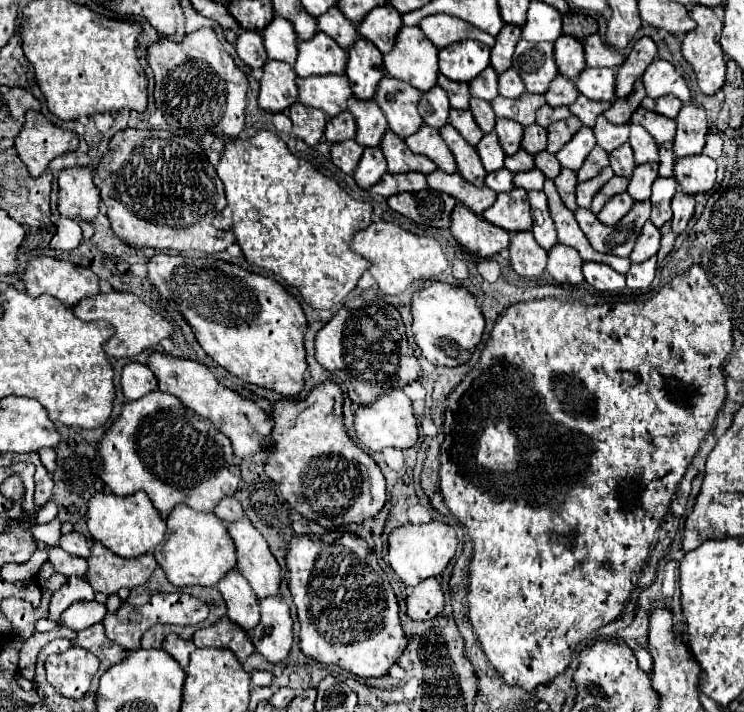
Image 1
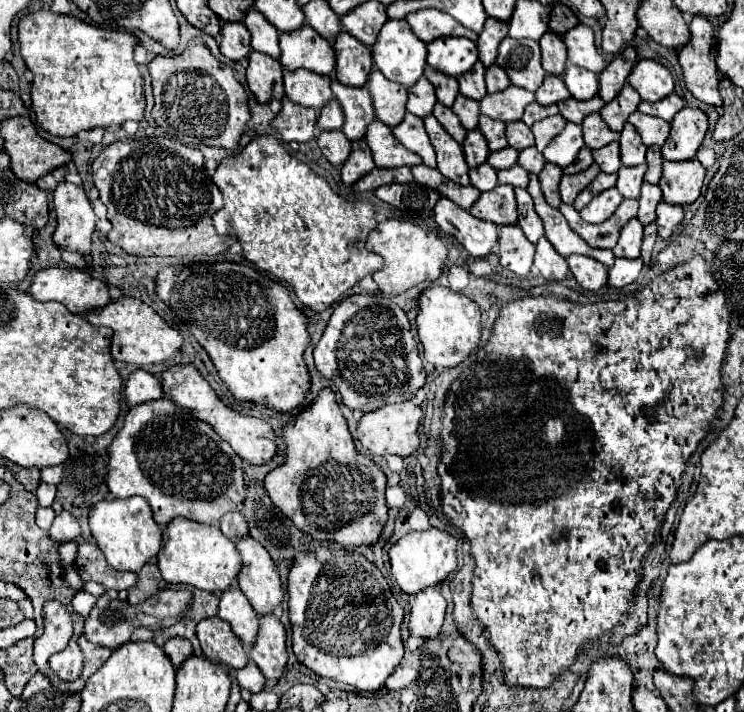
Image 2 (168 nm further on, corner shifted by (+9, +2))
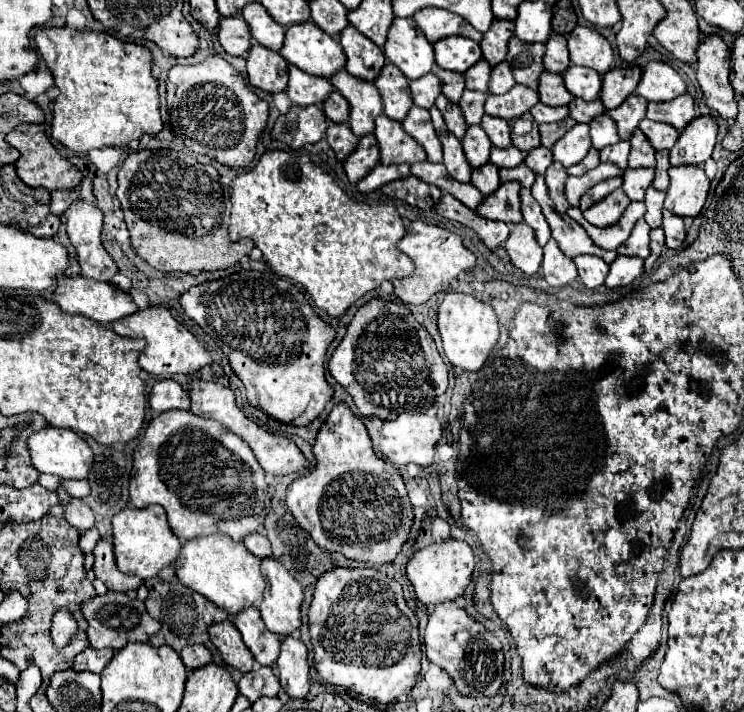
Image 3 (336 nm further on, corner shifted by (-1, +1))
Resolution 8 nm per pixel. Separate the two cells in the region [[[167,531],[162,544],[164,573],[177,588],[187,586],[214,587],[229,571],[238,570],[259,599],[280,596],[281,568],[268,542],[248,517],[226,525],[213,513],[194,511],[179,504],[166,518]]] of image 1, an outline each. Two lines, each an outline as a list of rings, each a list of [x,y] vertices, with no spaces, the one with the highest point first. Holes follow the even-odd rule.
[[[179,504],[166,518],[167,531],[162,544],[164,573],[168,581],[177,588],[187,586],[214,587],[229,571],[237,570],[237,553],[234,540],[228,534],[227,525],[213,513],[194,511],[191,507]]]
[[[248,517],[227,526],[237,553],[237,570],[245,577],[259,599],[280,596],[281,568],[268,542]]]

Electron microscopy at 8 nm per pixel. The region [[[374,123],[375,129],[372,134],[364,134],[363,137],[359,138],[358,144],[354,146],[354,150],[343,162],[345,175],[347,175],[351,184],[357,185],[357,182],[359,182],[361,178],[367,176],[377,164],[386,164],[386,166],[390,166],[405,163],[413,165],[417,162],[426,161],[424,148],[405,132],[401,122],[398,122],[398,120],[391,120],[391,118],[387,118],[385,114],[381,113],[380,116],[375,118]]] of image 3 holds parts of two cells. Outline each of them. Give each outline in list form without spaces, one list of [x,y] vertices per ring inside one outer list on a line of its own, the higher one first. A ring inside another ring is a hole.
[[[385,114],[375,118],[375,136],[379,151],[380,164],[398,165],[426,161],[426,153],[414,138],[405,132],[403,125],[398,120],[391,120]]]
[[[364,134],[359,138],[354,150],[343,162],[345,175],[351,184],[357,185],[377,164],[380,164],[380,151],[373,134]]]

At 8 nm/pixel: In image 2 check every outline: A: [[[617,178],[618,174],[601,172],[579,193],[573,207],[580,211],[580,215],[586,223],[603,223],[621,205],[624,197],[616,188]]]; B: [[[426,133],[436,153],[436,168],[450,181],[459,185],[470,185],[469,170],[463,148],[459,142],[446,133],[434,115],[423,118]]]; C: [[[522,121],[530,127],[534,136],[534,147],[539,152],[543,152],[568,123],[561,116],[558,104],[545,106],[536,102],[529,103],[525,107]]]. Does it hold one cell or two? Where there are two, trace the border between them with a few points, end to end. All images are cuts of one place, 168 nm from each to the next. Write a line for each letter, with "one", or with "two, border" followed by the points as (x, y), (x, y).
A: two, border (615, 187), (612, 186), (599, 192), (580, 211)
B: one
C: two, border (559, 114), (545, 117), (535, 122), (530, 128)

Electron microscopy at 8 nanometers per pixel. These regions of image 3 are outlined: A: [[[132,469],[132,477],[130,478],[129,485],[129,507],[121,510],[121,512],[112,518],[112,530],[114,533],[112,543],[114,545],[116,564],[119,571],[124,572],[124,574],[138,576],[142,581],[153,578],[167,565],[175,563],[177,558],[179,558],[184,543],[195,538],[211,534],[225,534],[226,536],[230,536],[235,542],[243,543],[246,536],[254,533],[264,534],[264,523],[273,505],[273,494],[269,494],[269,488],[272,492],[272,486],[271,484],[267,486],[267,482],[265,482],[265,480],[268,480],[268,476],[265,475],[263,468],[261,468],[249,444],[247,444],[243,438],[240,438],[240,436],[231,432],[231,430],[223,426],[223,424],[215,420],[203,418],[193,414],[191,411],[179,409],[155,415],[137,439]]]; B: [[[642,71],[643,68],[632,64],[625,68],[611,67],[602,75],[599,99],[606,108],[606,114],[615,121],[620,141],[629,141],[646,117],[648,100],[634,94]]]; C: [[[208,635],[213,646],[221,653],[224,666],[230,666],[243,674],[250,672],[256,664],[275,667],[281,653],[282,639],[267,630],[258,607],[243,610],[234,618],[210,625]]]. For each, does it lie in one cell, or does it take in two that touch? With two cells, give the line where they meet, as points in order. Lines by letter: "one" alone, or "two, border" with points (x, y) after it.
A: two, border (129, 506), (145, 508), (151, 504), (160, 505), (165, 511), (168, 526), (183, 543)
B: two, border (633, 94), (631, 93), (621, 103), (606, 111)
C: two, border (233, 618), (234, 626), (240, 634), (242, 642), (257, 663)

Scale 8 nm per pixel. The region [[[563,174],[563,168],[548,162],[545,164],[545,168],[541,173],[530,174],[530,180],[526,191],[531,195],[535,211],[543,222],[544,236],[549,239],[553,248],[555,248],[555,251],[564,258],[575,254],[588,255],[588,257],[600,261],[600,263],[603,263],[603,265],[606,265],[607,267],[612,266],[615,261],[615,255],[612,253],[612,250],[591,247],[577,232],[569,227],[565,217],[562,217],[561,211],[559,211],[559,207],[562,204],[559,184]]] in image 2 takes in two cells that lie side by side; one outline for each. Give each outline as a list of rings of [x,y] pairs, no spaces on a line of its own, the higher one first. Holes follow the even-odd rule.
[[[548,162],[545,164],[545,168],[541,173],[538,174],[543,196],[553,208],[559,208],[562,204],[559,184],[563,174],[563,168]]]
[[[530,174],[530,180],[526,191],[531,195],[535,211],[544,225],[544,236],[549,239],[555,251],[562,257],[569,255],[588,255],[603,265],[610,267],[615,261],[612,250],[597,249],[591,247],[573,229],[571,229],[562,217],[559,208],[553,208],[543,196],[538,174]]]

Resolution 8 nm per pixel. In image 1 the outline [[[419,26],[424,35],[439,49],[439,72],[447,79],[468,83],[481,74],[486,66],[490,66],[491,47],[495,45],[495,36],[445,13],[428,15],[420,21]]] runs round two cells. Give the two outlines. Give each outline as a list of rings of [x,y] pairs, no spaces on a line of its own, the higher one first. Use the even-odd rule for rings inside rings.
[[[437,13],[424,17],[419,23],[420,29],[439,50],[449,47],[451,43],[474,40],[487,47],[494,47],[495,36],[474,27],[471,23],[458,17]]]
[[[466,40],[458,43],[451,43],[449,47],[439,50],[438,63],[439,72],[444,74],[447,79],[453,81],[470,82],[474,77],[481,74],[486,66],[490,66],[491,48],[483,45],[479,41]]]

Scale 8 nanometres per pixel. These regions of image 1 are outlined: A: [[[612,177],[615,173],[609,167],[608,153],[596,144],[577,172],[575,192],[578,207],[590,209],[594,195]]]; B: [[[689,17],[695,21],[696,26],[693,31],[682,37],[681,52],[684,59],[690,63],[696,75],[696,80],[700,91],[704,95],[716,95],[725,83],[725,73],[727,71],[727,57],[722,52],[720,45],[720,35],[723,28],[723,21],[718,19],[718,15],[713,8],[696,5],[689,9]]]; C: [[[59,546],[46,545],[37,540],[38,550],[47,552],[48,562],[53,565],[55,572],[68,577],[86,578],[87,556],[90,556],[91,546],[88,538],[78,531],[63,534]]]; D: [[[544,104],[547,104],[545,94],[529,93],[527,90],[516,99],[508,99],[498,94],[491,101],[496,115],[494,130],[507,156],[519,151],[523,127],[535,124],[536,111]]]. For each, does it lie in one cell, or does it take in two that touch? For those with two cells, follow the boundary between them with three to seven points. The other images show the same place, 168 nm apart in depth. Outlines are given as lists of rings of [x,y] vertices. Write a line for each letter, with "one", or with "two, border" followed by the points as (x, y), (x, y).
A: two, border (608, 166), (595, 176), (578, 182)
B: one
C: two, border (59, 547), (72, 554), (85, 559)
D: two, border (496, 118), (510, 118), (523, 126)

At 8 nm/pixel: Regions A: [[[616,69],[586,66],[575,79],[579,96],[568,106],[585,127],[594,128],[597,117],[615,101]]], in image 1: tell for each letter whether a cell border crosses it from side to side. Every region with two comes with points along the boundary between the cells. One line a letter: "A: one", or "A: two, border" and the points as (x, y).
A: two, border (579, 94), (584, 94), (590, 99), (611, 102)

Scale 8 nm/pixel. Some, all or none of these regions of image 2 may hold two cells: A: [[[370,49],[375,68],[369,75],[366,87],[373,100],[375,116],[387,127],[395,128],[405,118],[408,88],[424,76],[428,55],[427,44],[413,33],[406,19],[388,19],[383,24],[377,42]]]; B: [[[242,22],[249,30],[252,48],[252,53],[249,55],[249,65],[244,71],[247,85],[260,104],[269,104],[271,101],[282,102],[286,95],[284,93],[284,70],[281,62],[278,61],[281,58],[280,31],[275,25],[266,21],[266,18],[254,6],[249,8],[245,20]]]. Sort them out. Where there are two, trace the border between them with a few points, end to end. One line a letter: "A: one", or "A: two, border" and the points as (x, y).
A: two, border (375, 67), (386, 78), (400, 83), (407, 88)
B: two, border (252, 50), (264, 52), (277, 60)

